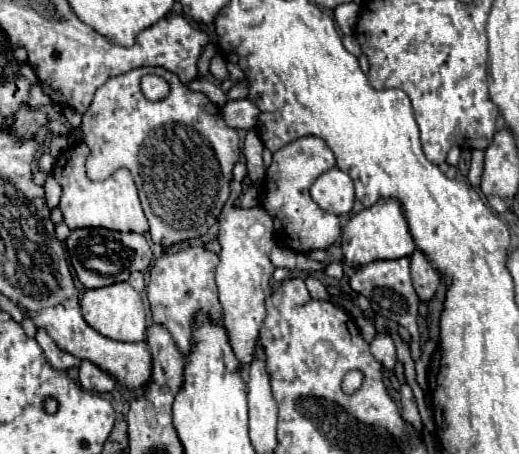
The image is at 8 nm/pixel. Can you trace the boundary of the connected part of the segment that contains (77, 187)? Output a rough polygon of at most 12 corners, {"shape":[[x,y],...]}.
{"shape":[[90,150],[58,156],[60,210],[70,230],[148,232],[126,168],[94,182]]}

